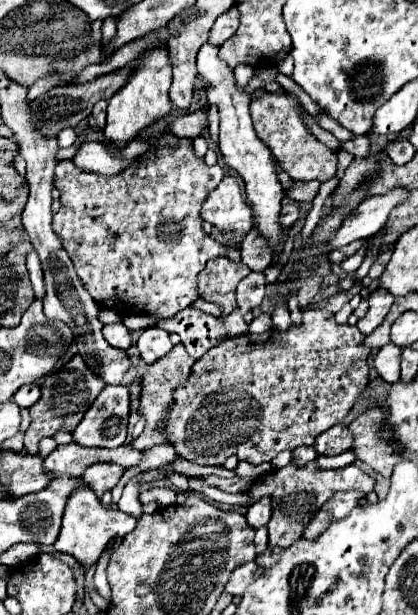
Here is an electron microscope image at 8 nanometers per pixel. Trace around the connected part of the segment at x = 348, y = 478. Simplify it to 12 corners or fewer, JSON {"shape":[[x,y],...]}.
{"shape":[[290,463],[256,479],[252,505],[272,499],[270,547],[302,537],[336,491],[370,493],[356,465],[320,469]]}

